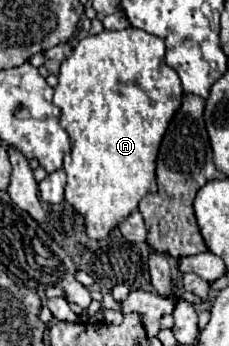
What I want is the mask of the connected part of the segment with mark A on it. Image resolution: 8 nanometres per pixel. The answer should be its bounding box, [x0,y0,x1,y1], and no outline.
[54,28,182,240]

